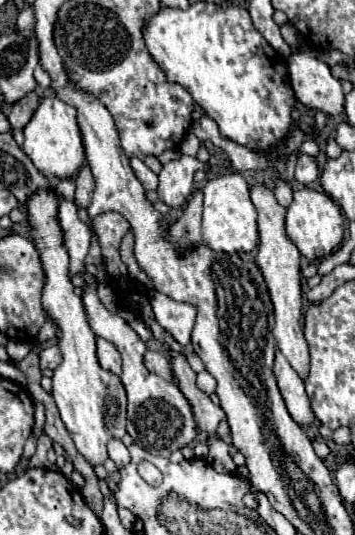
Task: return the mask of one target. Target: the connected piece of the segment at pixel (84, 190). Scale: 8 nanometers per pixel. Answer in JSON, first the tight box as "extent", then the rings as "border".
{"extent":[74,163,94,209],"border":[[[84,163],[84,167],[80,169],[78,177],[74,179],[76,181],[76,197],[74,197],[74,203],[82,209],[86,209],[90,205],[90,199],[92,199],[92,191],[94,191],[94,177],[92,177],[92,171],[90,167]]]}

